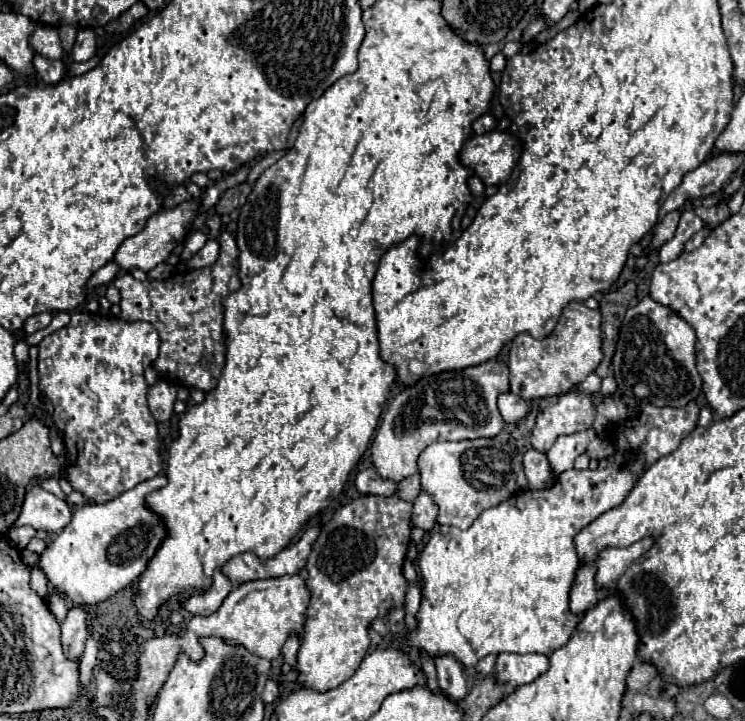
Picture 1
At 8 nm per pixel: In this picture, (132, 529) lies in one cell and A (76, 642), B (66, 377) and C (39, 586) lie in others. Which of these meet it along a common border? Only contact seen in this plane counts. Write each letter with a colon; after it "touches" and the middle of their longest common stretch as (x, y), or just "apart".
A: touches (79, 606)
B: touches (124, 491)
C: touches (45, 576)

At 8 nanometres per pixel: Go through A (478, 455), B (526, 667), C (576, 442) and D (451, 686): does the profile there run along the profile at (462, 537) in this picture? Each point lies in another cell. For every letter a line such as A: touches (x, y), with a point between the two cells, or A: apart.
A: touches (477, 517)
B: touches (521, 653)
C: touches (565, 471)
D: touches (453, 658)

